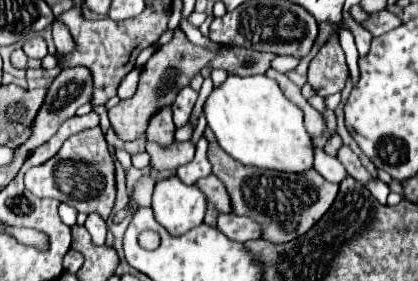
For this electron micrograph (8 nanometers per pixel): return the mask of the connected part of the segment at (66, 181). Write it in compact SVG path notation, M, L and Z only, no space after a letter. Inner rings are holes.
M96 126L70 136L60 148L58 156L52 156L48 162L34 166L26 172L24 184L38 198L56 198L74 206L78 212L98 212L102 218L108 218L116 200L116 186L114 162L108 152L108 144L104 140L102 130Z

